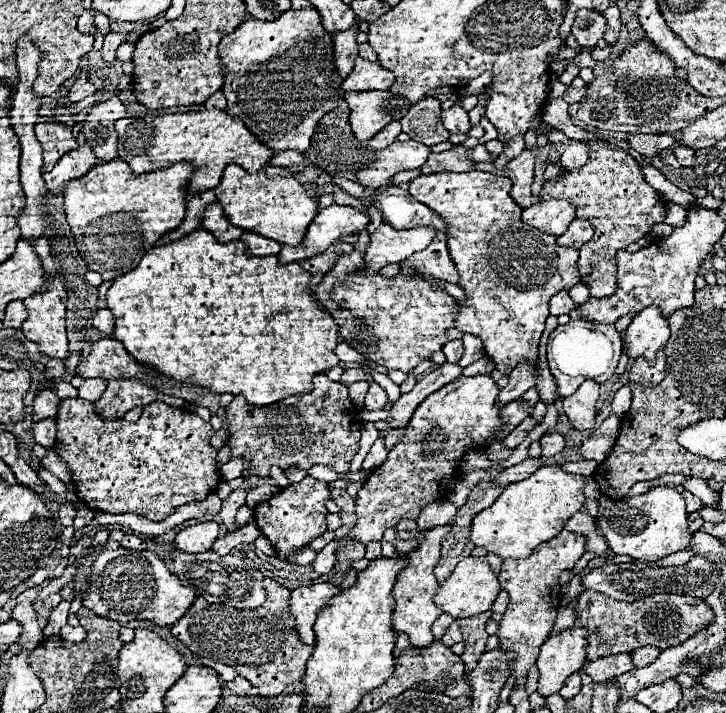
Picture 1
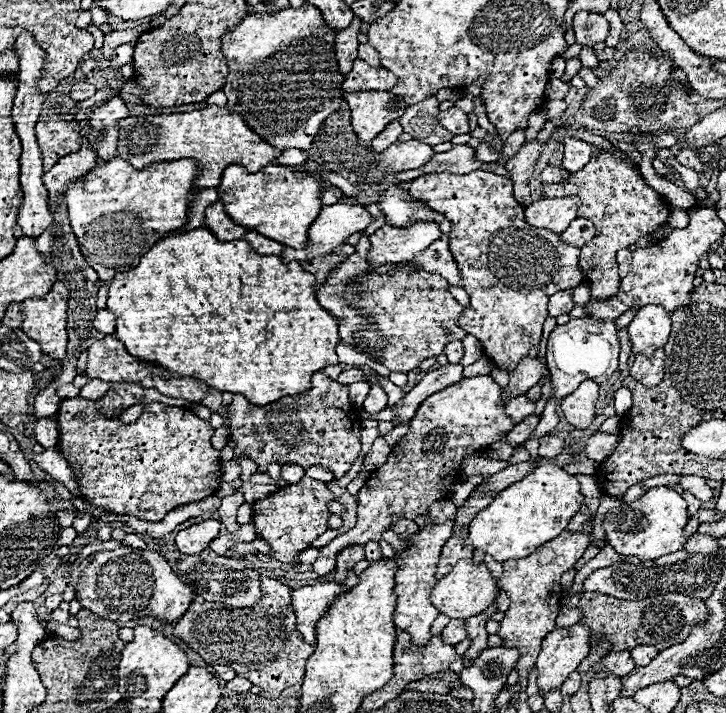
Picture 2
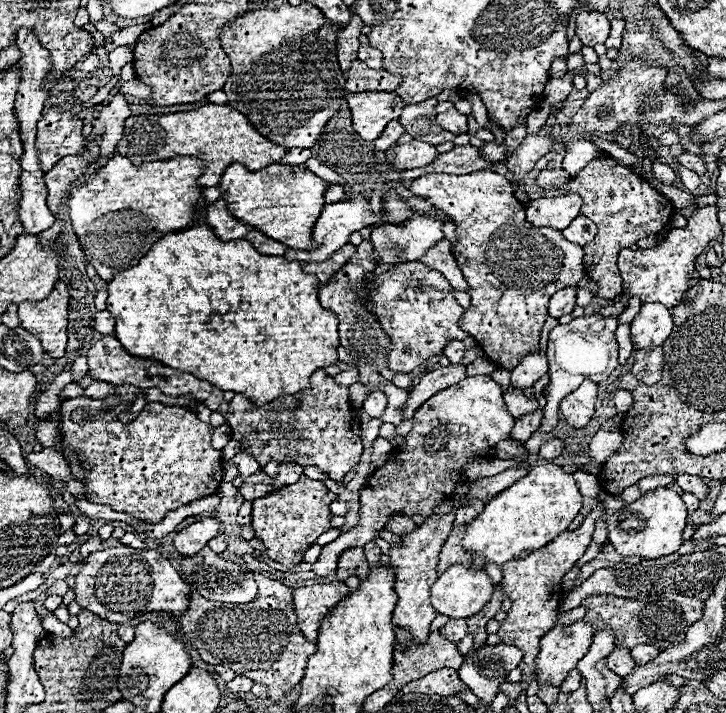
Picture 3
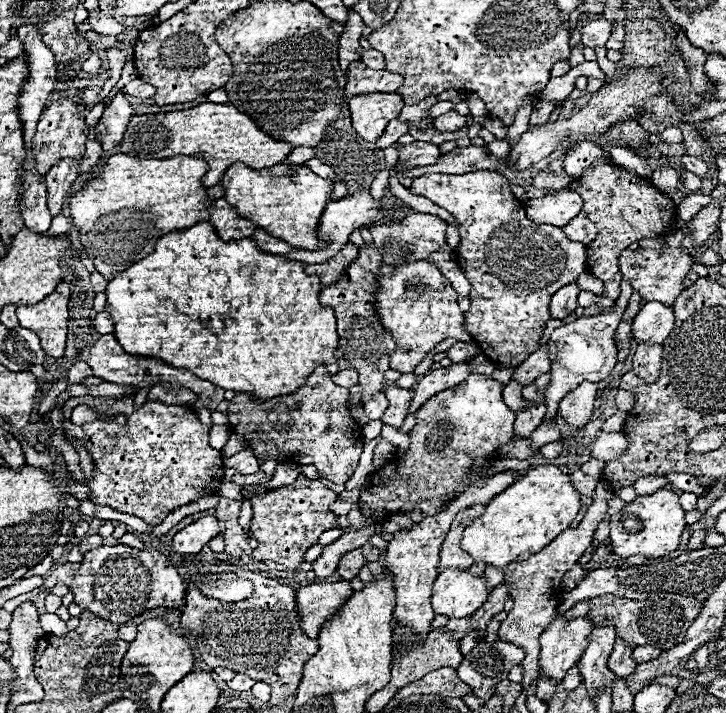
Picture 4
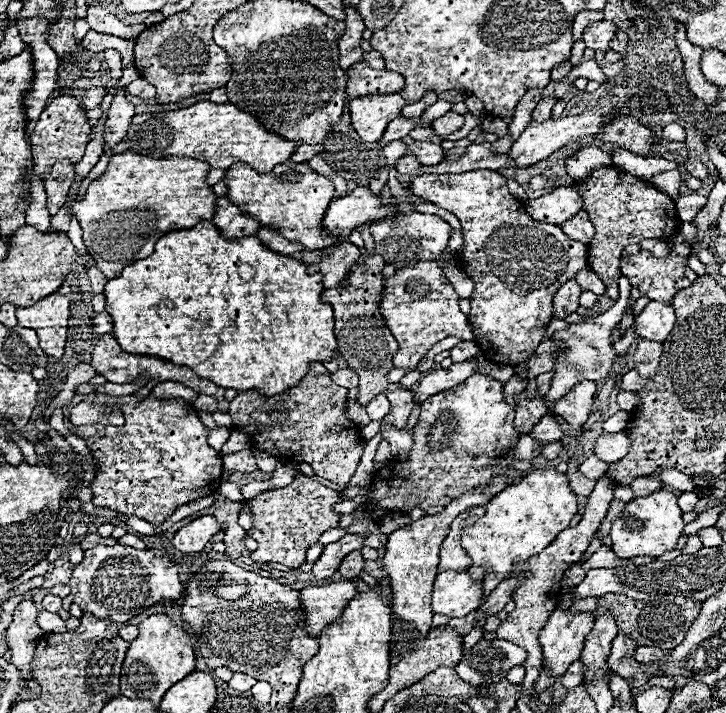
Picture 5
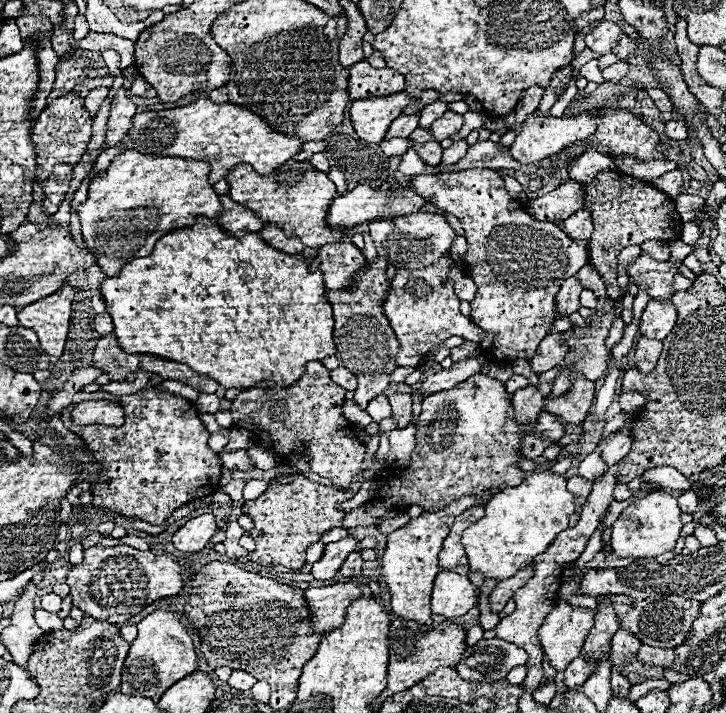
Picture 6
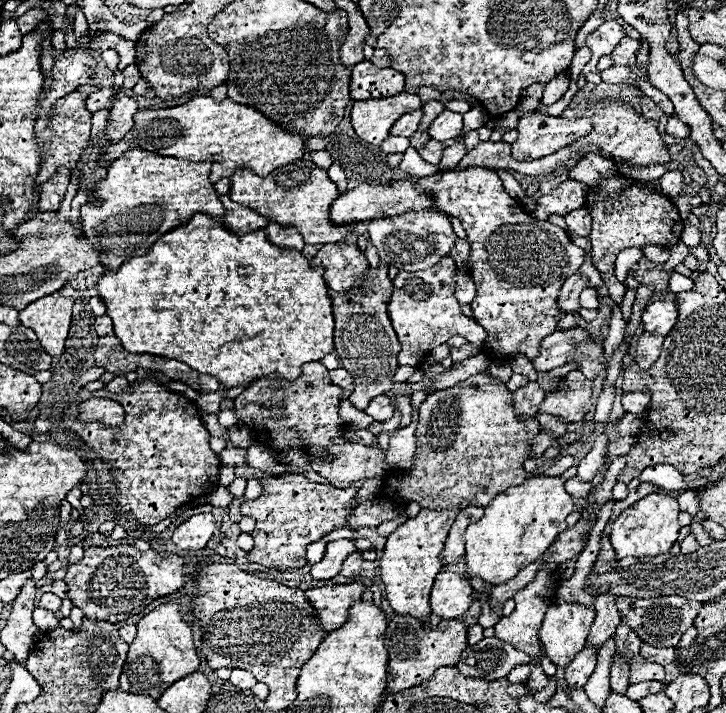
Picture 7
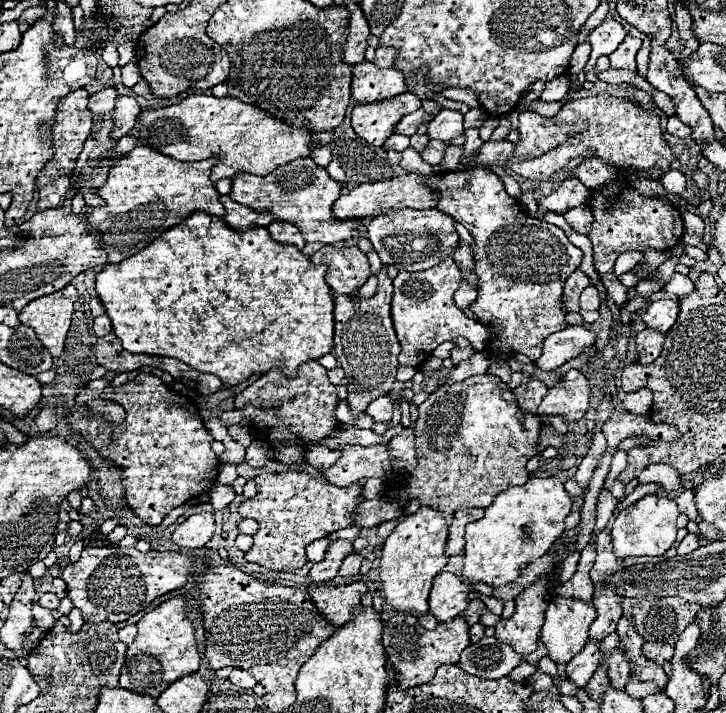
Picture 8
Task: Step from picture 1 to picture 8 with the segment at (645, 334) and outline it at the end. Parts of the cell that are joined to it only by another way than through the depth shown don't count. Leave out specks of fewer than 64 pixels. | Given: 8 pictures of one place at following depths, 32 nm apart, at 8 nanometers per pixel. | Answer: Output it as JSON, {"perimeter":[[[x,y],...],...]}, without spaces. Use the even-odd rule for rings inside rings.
{"perimeter":[[[664,298],[664,300],[650,302],[646,306],[646,312],[642,314],[642,320],[644,320],[646,328],[666,334],[674,326],[676,316],[678,316],[678,300]]]}

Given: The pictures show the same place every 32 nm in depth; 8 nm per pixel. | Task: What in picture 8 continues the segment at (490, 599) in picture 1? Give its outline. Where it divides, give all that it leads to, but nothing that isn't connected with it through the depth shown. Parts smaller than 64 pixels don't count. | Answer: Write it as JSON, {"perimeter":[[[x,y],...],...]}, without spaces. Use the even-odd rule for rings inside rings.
{"perimeter":[[[440,572],[434,578],[430,592],[430,614],[434,614],[440,622],[452,622],[468,608],[468,594],[470,584],[466,584],[458,574]]]}

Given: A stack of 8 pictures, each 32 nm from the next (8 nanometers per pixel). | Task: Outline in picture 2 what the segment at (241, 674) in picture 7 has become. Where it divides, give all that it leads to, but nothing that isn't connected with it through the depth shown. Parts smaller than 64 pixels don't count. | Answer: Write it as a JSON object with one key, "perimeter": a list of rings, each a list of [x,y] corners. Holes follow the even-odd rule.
{"perimeter":[[[236,676],[234,680],[226,682],[226,688],[232,690],[232,692],[238,692],[238,694],[244,694],[244,692],[248,692],[252,688],[252,684],[248,680],[244,680],[242,676]]]}

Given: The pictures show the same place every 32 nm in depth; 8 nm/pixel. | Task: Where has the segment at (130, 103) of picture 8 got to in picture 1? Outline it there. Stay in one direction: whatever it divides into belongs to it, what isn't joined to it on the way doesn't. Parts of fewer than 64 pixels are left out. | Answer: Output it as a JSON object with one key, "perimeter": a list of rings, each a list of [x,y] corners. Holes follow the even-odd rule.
{"perimeter":[[[116,96],[88,110],[82,126],[82,140],[92,148],[100,162],[110,162],[116,158],[118,134],[114,130],[114,122],[124,116],[126,108]]]}

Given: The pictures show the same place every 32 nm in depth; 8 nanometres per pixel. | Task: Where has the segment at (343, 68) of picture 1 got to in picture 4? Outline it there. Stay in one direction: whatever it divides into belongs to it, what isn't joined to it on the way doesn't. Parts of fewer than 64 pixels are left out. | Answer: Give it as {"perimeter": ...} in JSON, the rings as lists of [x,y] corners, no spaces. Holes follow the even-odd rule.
{"perimeter":[[[350,10],[350,18],[344,26],[344,32],[340,34],[338,38],[338,56],[340,56],[340,68],[346,72],[350,62],[354,60],[360,60],[360,36],[362,36],[362,28],[364,28],[364,22],[362,18]]]}

